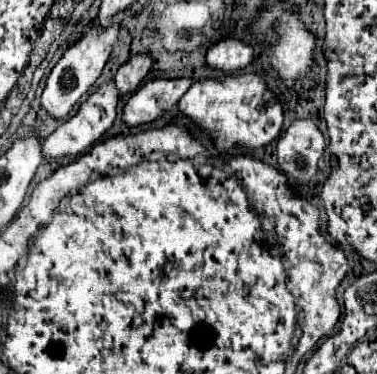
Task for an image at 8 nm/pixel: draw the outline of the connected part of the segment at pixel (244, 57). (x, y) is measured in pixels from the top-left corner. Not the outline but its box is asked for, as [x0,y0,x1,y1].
[207,38,253,74]

